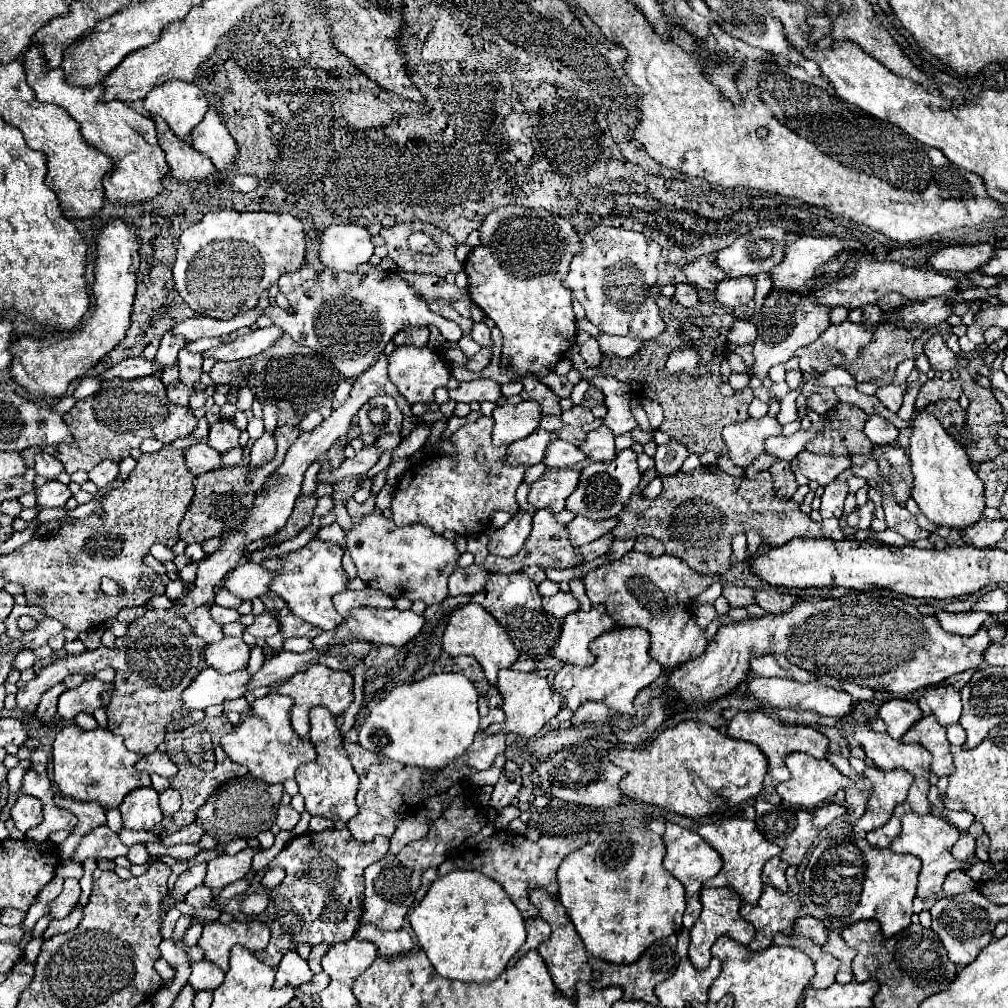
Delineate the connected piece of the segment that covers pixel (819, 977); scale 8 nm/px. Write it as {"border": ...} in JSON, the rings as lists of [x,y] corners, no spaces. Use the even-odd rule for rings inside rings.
{"border":[[[776,934],[774,936],[774,944],[778,944],[778,946],[794,946],[794,948],[806,952],[812,958],[812,962],[814,962],[814,966],[818,970],[818,974],[812,980],[812,986],[816,986],[816,988],[828,988],[834,982],[834,976],[838,972],[838,960],[832,958],[830,954],[822,952],[822,948],[816,946],[810,938],[798,936],[798,934],[792,934],[792,936]]]}

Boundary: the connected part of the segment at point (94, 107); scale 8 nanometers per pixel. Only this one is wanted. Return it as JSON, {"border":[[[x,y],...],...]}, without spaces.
{"border":[[[34,44],[24,52],[24,66],[26,66],[26,80],[28,86],[34,90],[38,102],[50,102],[56,106],[62,106],[78,124],[82,130],[84,140],[88,140],[90,146],[98,148],[106,156],[112,158],[112,168],[108,176],[102,178],[106,198],[110,202],[144,202],[152,200],[160,190],[160,178],[168,172],[168,164],[164,160],[164,152],[158,146],[154,120],[138,114],[132,110],[126,102],[102,102],[104,86],[92,86],[92,88],[80,88],[70,86],[64,78],[62,68],[48,68],[48,62],[40,50],[40,44]]]}

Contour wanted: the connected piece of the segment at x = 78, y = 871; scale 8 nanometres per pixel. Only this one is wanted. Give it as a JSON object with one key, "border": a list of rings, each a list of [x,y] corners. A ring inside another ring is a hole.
{"border":[[[64,860],[56,868],[56,876],[66,880],[66,878],[82,878],[82,864],[74,864],[74,860]]]}

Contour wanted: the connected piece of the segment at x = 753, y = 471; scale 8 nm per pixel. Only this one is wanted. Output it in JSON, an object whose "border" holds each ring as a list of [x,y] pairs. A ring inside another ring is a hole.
{"border":[[[760,456],[760,458],[756,458],[748,468],[746,468],[746,478],[752,478],[752,476],[758,476],[760,472],[764,472],[764,470],[768,470],[772,464],[776,462],[776,456]]]}

